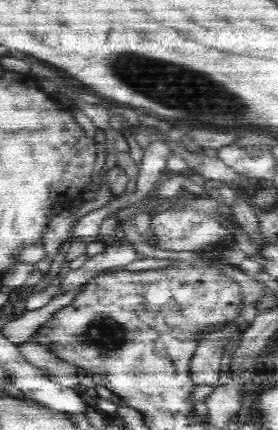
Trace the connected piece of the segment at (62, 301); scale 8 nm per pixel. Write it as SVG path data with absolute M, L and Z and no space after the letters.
M80 286L72 292L66 292L64 296L52 298L45 306L35 310L25 310L25 312L18 318L9 321L1 329L2 333L14 344L24 344L36 333L40 324L44 320L48 320L52 314L56 314L56 310L60 310L62 306L66 306L72 296L80 290Z

